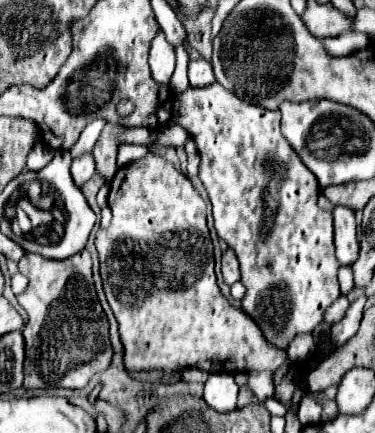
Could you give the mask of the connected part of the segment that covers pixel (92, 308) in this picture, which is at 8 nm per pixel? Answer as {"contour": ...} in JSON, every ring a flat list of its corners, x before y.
{"contour":[[88,250,66,260,50,260,28,252,18,266,30,280,28,288,18,296,20,306,28,312,28,322,22,330,26,340,22,388,84,388,112,358,108,320,94,290]]}

